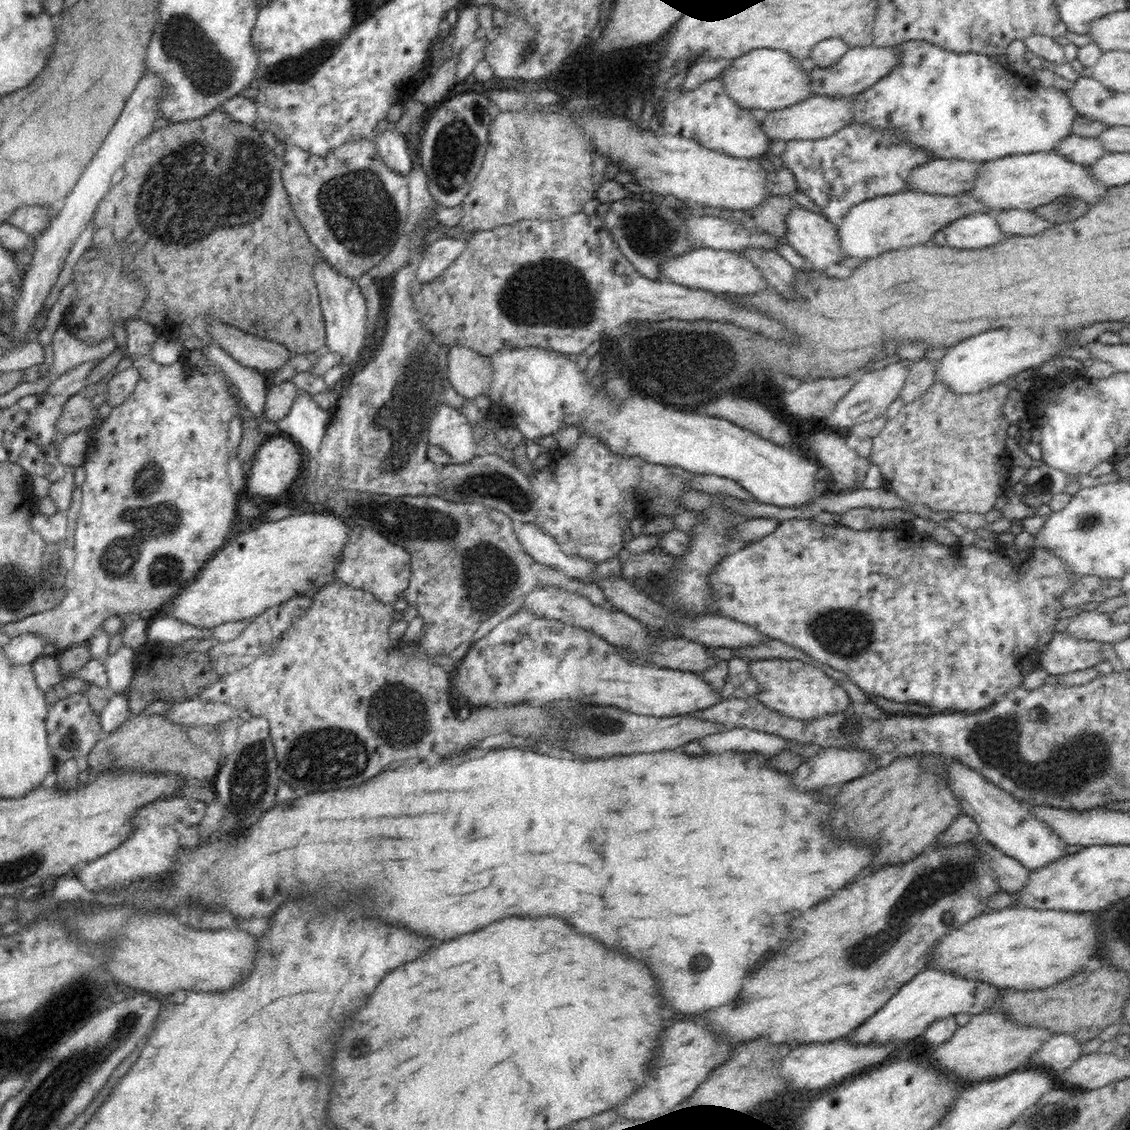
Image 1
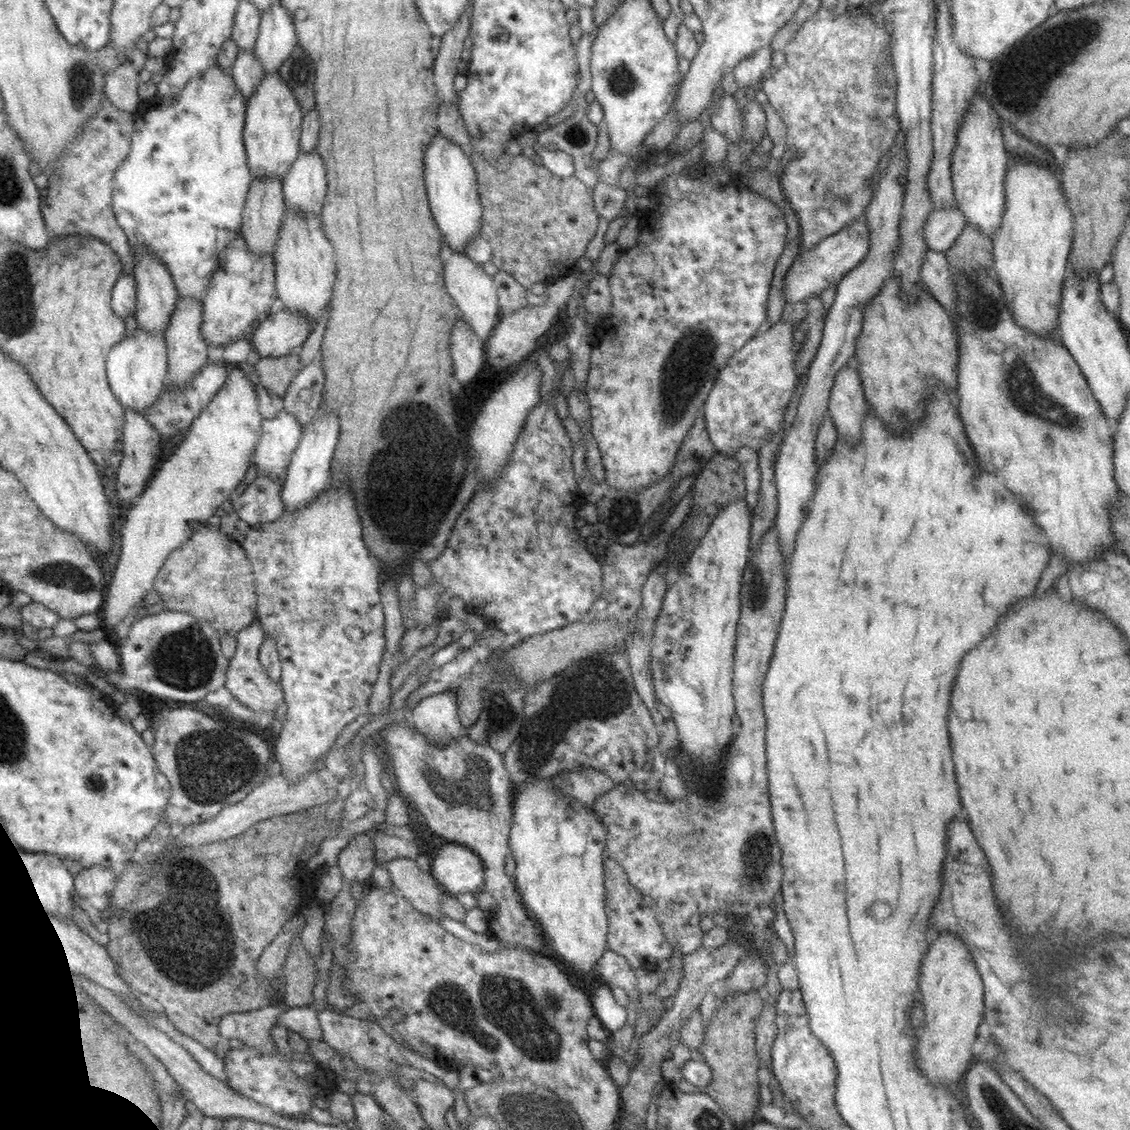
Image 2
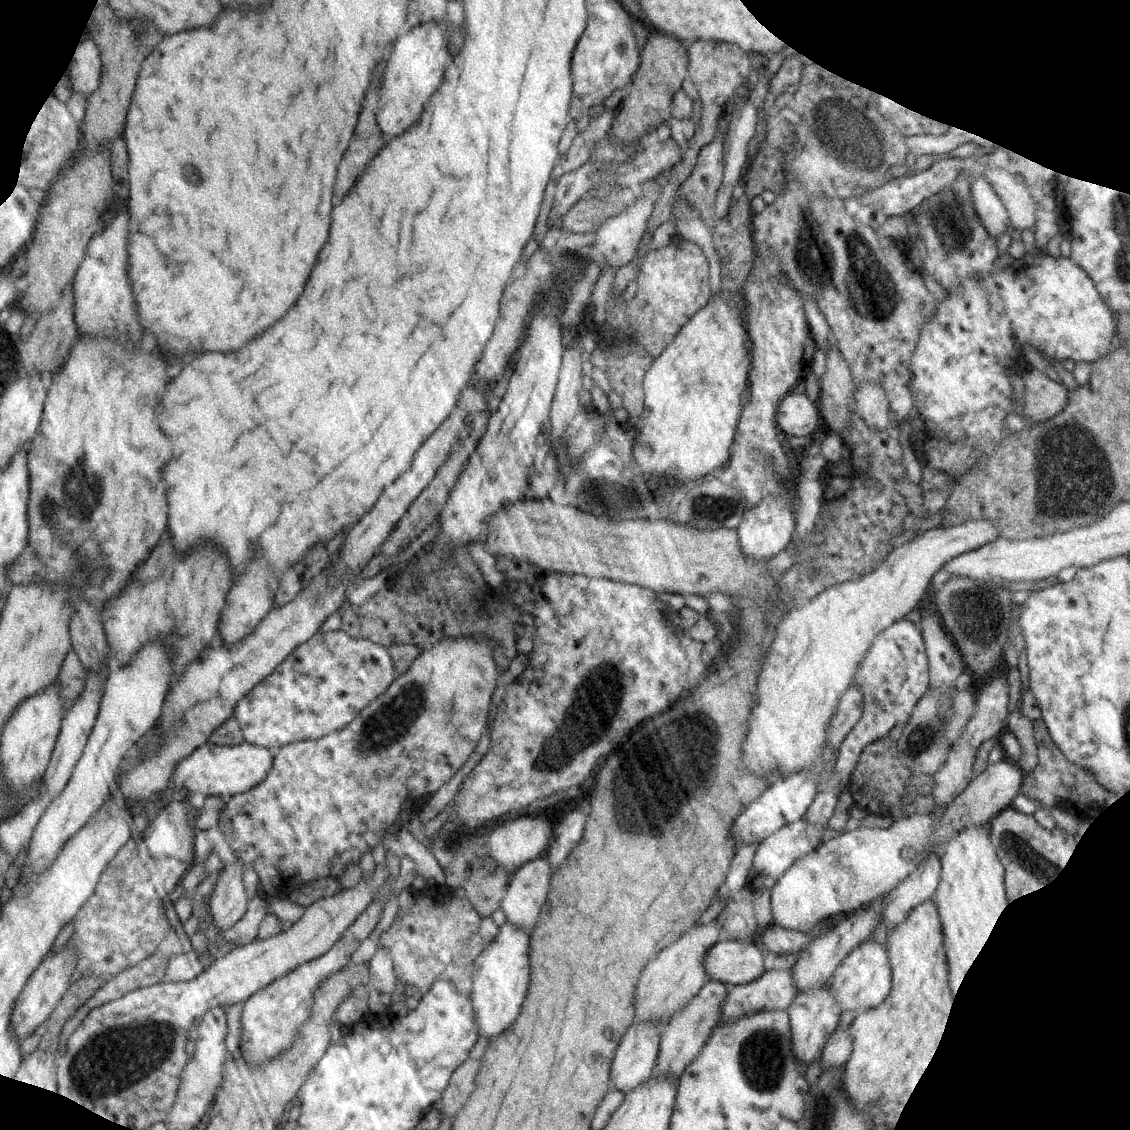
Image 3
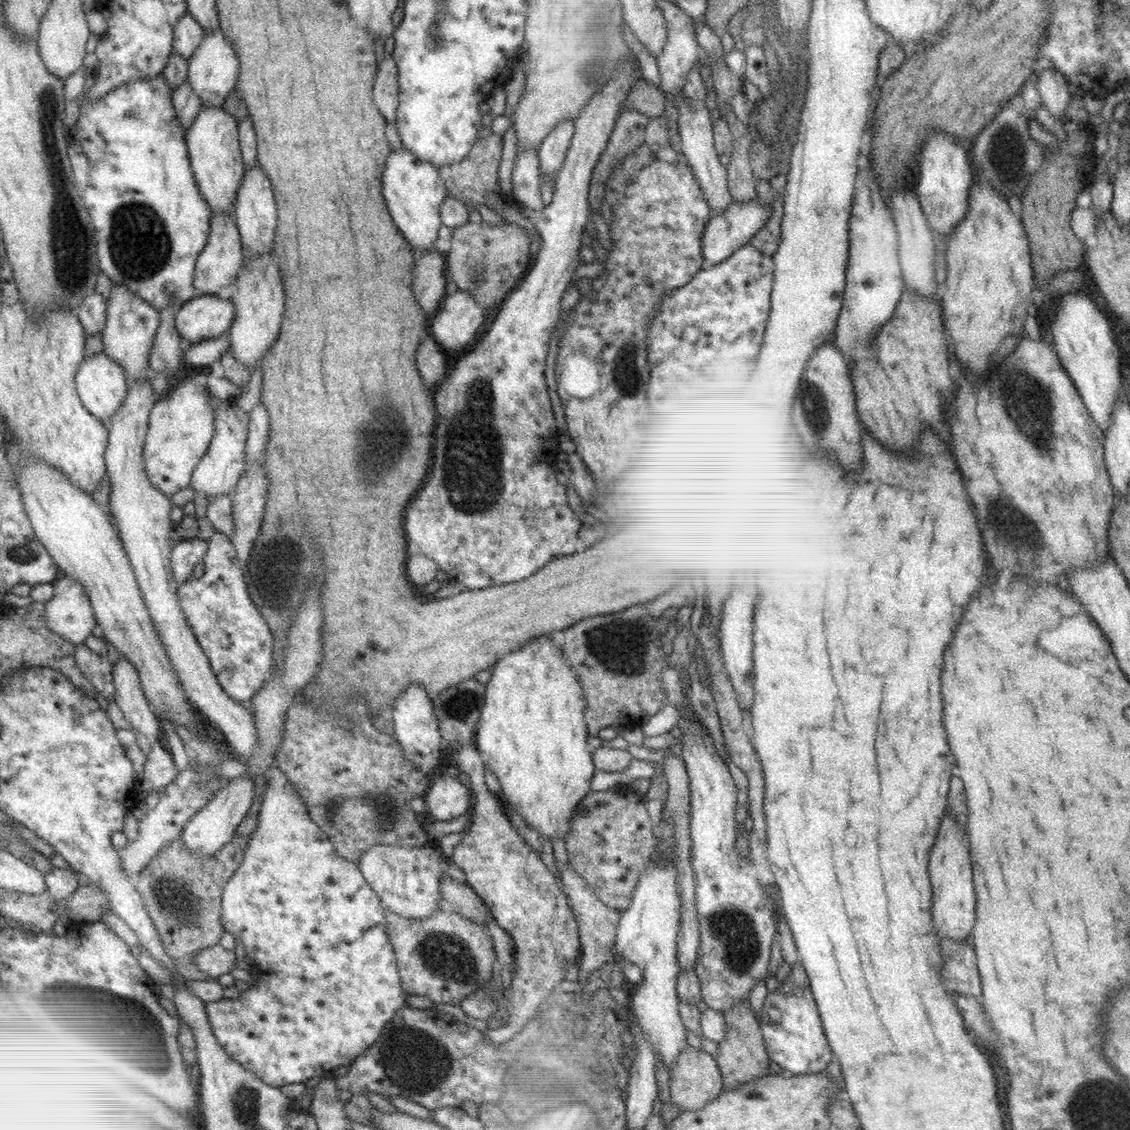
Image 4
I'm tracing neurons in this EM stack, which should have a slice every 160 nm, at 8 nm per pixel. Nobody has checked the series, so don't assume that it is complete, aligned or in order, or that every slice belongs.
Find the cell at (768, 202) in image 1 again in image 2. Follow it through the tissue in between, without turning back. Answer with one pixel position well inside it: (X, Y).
(276, 374)

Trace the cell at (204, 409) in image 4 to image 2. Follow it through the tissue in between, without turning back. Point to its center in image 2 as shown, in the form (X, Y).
(209, 466)

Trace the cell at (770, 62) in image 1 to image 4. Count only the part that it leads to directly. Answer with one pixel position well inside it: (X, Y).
(100, 383)

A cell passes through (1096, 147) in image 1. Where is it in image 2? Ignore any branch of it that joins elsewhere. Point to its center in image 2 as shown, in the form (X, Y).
(246, 73)

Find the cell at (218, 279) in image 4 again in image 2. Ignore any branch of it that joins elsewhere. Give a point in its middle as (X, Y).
(264, 212)

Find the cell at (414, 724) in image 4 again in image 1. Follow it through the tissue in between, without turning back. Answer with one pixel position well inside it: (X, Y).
(448, 429)

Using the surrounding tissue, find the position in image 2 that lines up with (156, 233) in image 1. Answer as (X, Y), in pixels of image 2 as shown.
(213, 966)

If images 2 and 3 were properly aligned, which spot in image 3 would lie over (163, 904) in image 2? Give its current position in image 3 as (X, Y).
(1081, 515)

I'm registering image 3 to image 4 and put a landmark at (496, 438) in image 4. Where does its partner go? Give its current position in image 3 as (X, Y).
(559, 710)

